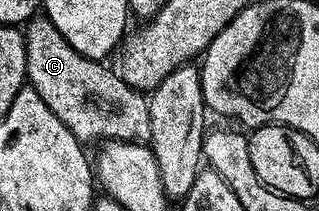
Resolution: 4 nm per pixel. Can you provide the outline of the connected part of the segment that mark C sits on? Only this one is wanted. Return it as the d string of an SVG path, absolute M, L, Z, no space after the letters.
M32 16L25 25L23 41L27 55L27 84L41 94L41 102L61 118L63 125L80 142L90 146L94 140L150 141L148 97L140 89L128 86L116 69L114 72L106 68L106 63L77 54L77 50L61 38L61 32L53 26L50 16Z

